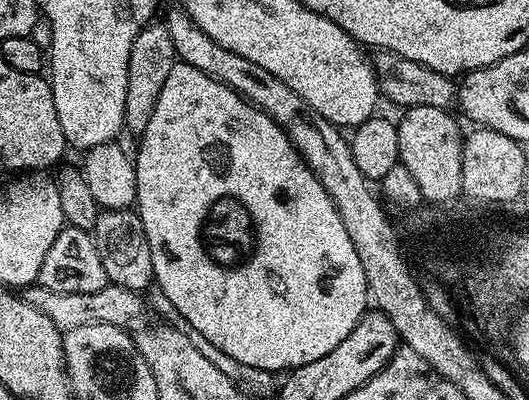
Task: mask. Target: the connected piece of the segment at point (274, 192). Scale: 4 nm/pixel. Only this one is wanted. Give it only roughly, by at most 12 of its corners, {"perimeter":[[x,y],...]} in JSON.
{"perimeter":[[177,63],[134,153],[154,281],[240,364],[334,351],[358,251],[282,127]]}

